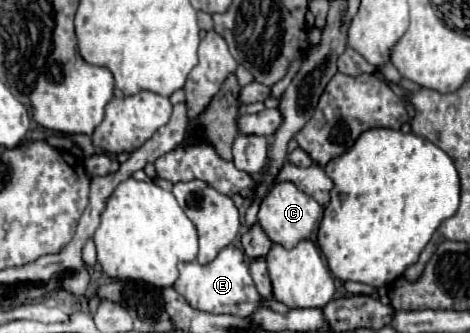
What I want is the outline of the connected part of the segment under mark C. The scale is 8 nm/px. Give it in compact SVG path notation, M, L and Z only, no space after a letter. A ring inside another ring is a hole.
M275 182L275 186L271 186L271 190L267 192L267 198L261 202L257 222L265 230L265 234L271 238L273 244L293 248L301 240L309 238L321 214L323 214L323 208L315 202L315 198L301 192L293 182Z

